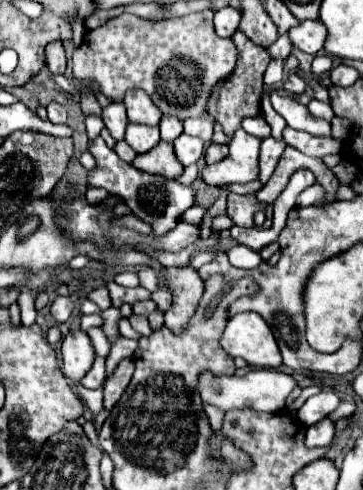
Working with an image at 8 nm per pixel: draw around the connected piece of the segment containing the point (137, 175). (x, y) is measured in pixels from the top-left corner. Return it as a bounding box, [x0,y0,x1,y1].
[89,137,195,235]

